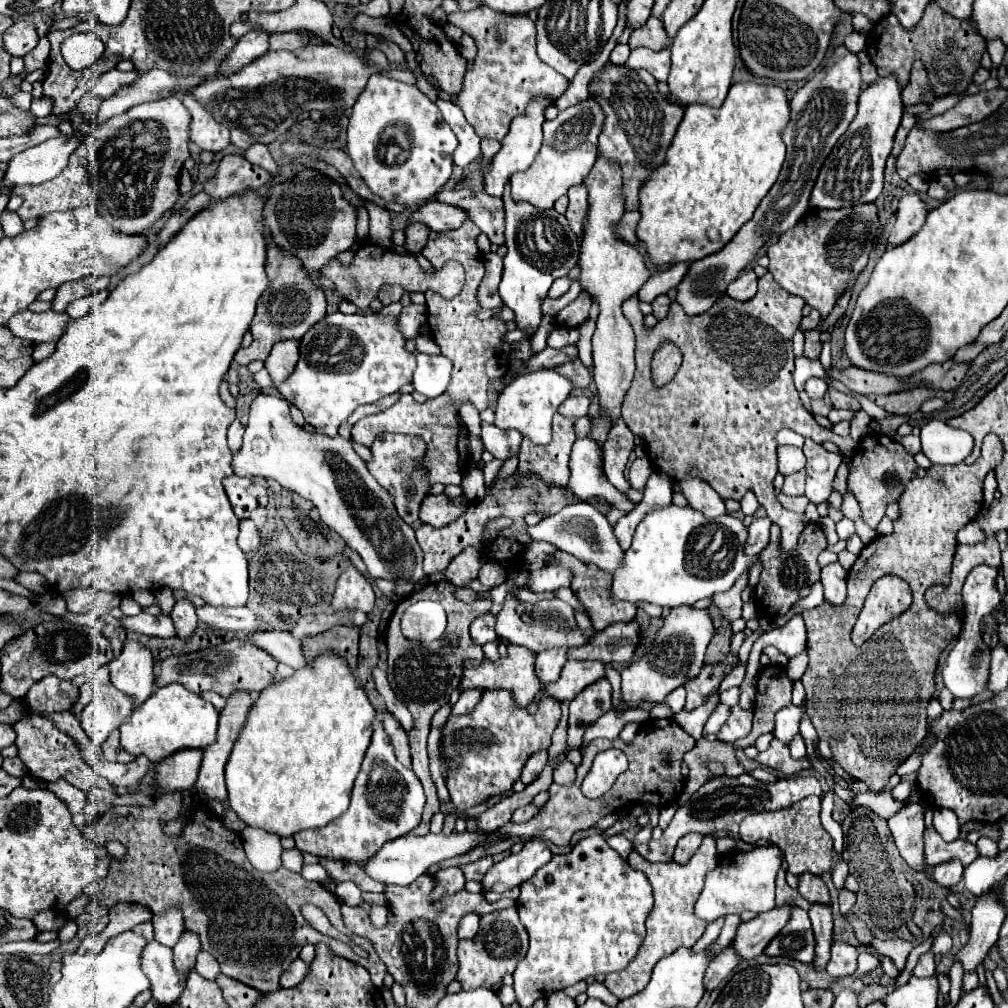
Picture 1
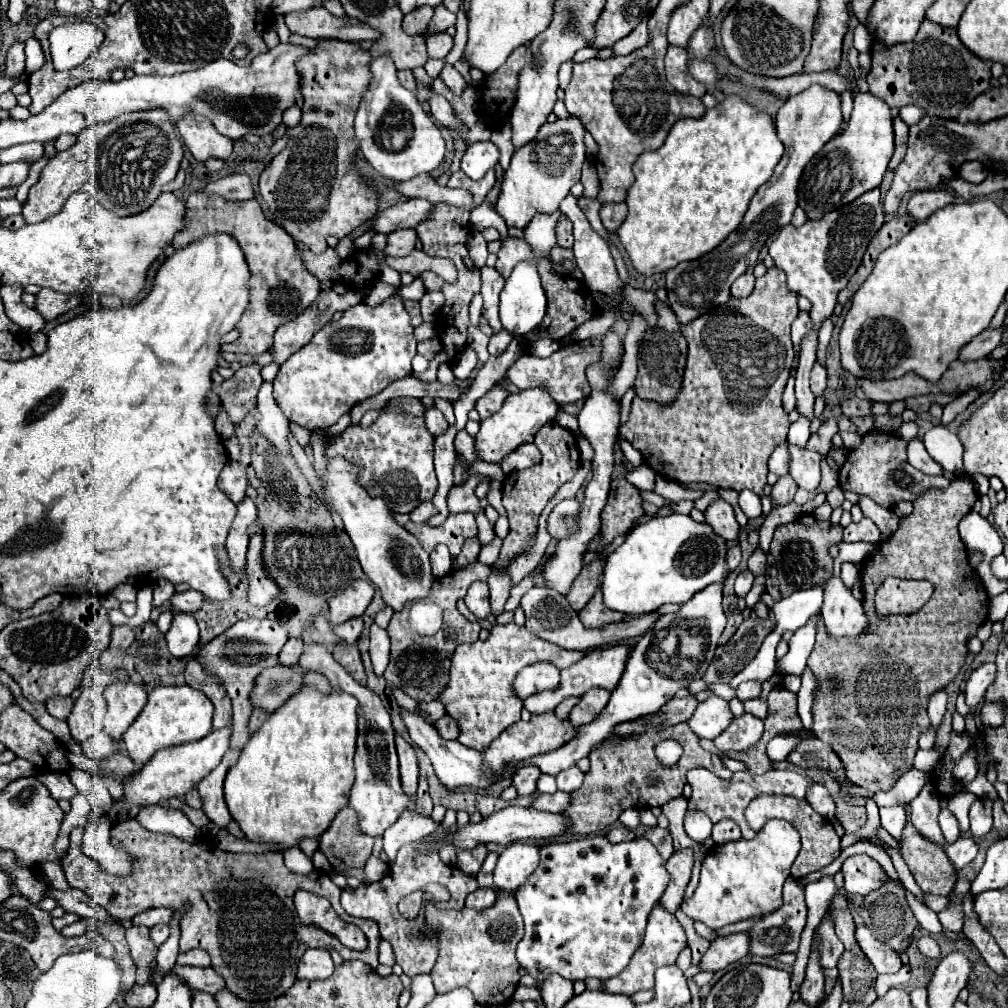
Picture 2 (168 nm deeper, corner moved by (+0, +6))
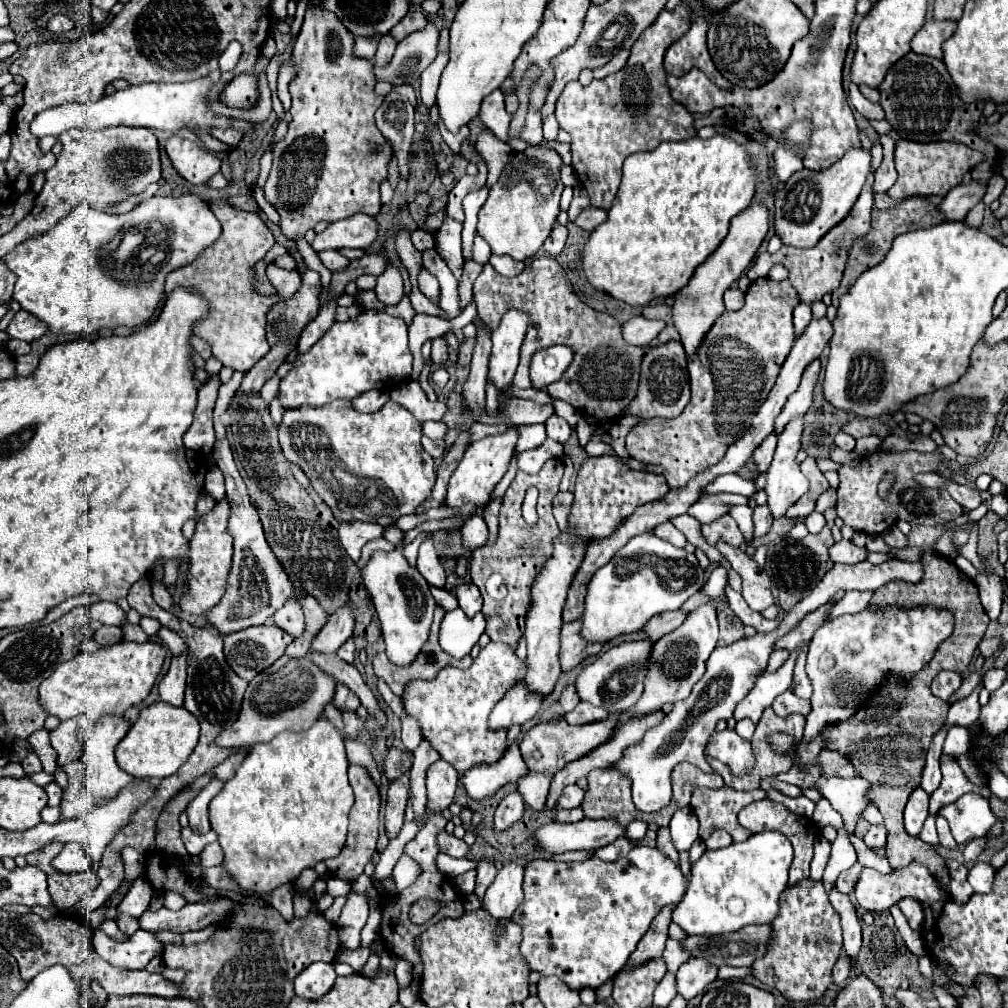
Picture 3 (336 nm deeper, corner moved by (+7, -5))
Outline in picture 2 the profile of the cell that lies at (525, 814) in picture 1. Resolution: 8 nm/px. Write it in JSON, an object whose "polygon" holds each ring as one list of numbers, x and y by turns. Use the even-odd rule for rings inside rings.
{"polygon":[[556,792,556,794,540,794,534,802,538,810,548,810,548,812,564,812,570,806,570,794]]}

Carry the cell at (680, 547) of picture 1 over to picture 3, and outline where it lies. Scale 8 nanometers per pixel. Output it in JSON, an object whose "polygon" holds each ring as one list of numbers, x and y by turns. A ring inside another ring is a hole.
{"polygon":[[643,533,633,537,611,563,603,565,587,585,583,637,587,641,609,641,621,633,639,631,653,615,679,609,691,595,705,585,705,571,693,553,673,543]]}

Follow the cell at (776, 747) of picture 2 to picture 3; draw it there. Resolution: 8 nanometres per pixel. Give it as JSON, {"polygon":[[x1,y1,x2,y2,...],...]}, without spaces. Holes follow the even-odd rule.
{"polygon":[[891,607,881,611,861,611,859,615,841,615,833,621,823,623,811,643,807,653,807,675,813,685,813,697,811,697,811,711,807,715,807,725,803,731,803,741,811,741,821,727,835,721,849,719,857,707,879,687,885,679,887,671,895,671,903,675,903,679,909,679,913,673,917,673,925,663,931,661,933,651,941,641,945,641,953,631,953,615,945,609,935,607,917,607,917,609,899,609]]}

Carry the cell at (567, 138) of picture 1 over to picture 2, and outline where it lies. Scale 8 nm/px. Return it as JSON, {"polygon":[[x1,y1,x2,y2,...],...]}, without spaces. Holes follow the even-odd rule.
{"polygon":[[576,118,556,120,554,124,544,124,536,138,520,146,508,170,504,172,502,192,496,202,496,212,504,218,508,228,526,228,536,214,558,212,560,202,570,194,570,188,580,180,580,170,586,158,586,146,582,142,584,126]]}

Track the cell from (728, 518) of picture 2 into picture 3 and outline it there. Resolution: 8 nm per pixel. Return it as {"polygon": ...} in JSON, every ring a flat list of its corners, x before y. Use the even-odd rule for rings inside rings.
{"polygon":[[717,541,715,545,721,555,729,561,729,565,741,575,743,579,743,597,749,603,753,611,763,611,769,605,773,605,773,595,771,595,771,581,765,571,759,569,759,565,745,555,739,547,733,547,725,541]]}

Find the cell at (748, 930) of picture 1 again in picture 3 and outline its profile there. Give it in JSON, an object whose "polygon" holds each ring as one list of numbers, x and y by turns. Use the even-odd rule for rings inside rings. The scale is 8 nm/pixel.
{"polygon":[[689,959,677,971,677,991,685,999,693,999,703,993,717,979,717,965,709,965,705,959]]}

